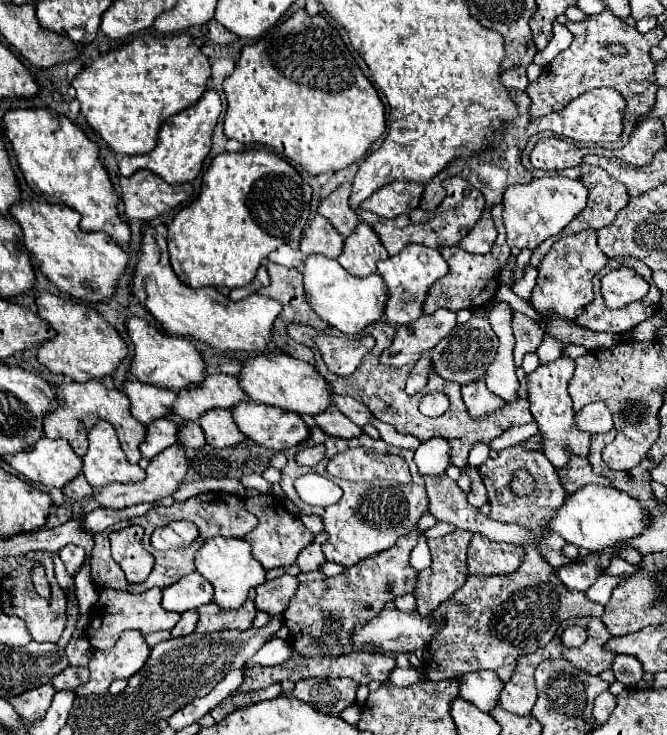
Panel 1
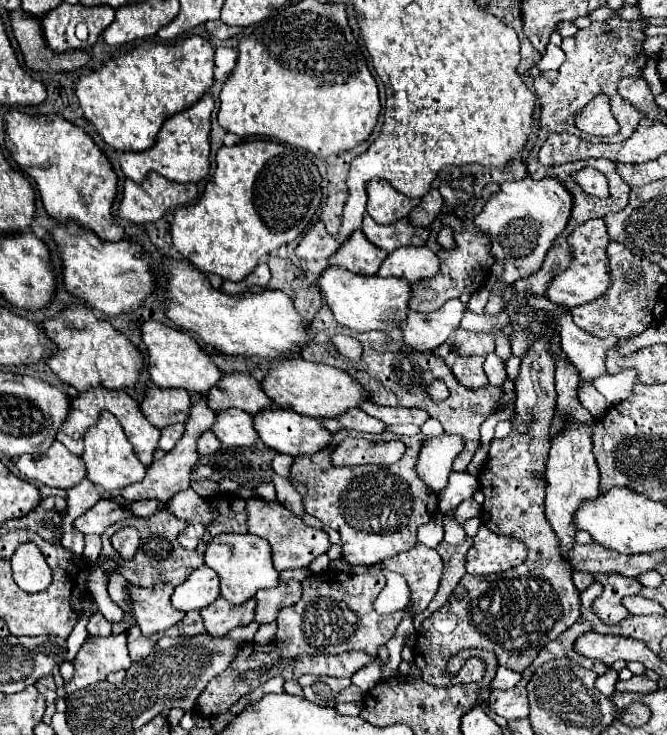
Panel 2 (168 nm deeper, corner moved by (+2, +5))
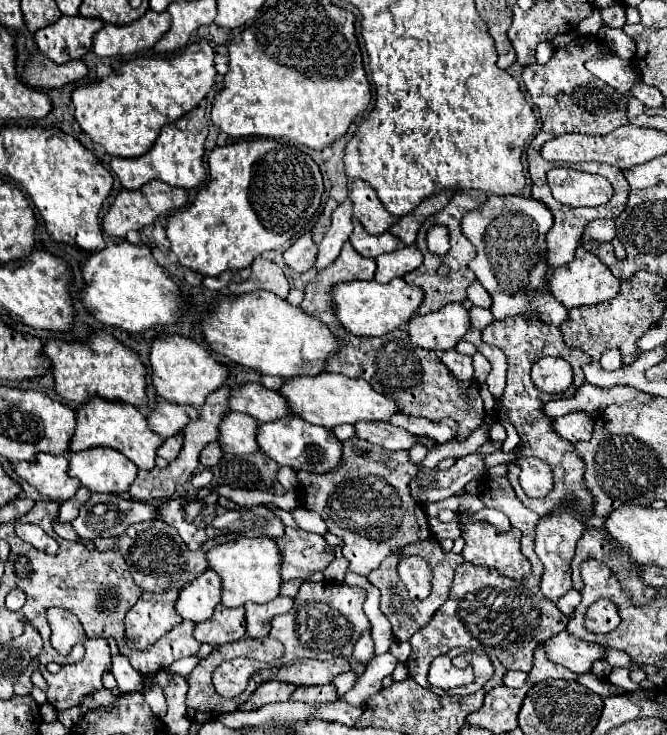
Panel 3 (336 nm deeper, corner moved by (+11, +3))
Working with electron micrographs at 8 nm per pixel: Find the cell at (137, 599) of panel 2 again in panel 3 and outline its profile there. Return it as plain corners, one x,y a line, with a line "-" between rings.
166,590
162,594
152,594
152,592
142,592
140,600
132,606
132,610
126,616
126,644
134,650
146,650
150,648
160,636
164,636
170,628
182,622
182,618
176,614
176,598
178,590

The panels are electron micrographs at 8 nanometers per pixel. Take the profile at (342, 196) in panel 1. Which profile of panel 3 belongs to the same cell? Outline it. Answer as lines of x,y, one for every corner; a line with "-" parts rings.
330,198
330,200
326,202
326,206
324,206
324,210
322,210
322,214
320,214
320,218
316,220
316,224
314,224
314,228
312,228
312,238
314,238
316,244
322,242
324,234
326,234
326,230
328,230
328,226
330,226
330,214
332,214
332,210
334,210
336,206
338,206
338,202

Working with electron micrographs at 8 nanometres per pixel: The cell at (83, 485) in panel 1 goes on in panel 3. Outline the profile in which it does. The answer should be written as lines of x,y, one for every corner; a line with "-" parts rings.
80,486
78,492
76,492
70,500
66,500
66,502
60,504
60,512
58,512
58,518
56,518
56,520
58,520
58,522
72,522
72,520
78,516
80,506
82,506
88,498
90,498
88,488

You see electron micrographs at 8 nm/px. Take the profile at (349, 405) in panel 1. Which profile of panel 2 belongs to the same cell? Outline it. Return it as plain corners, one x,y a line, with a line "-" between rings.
371,402
361,404
361,410
377,420
381,420
383,424
391,426
391,424
417,424
421,426
429,416
423,410
415,410
415,408
387,408
387,406
377,406

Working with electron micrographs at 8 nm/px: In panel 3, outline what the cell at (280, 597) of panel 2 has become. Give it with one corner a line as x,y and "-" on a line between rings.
278,596
274,602
270,604
252,604
248,602
246,608
246,624
248,624
248,636
250,638
264,638
270,634
270,622
274,616
278,614
286,614
292,608
292,598
288,596

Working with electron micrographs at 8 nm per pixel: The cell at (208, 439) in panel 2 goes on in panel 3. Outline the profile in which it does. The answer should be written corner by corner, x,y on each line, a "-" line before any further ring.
210,442
210,444
202,450
202,454
200,454
200,464
202,464
204,468
216,466
220,460
222,460
222,448
220,448
218,442

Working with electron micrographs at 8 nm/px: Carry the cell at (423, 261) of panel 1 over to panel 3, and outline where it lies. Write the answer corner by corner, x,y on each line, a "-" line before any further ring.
406,246
402,250
380,254
376,258
376,264
378,264
378,268
376,268
374,280
386,284
392,278
398,278
398,276
404,276
404,274
416,270
422,264
422,254
416,246

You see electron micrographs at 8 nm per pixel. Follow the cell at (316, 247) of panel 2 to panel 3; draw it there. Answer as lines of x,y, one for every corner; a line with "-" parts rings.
306,232
302,234
286,252
284,252
284,262
294,270
294,272
306,272
314,266
318,246
312,242
312,234

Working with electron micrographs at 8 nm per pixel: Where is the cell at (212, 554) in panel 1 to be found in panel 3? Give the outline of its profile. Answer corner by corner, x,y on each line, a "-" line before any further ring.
240,538
236,542
224,542
208,552
210,568
222,578
222,606
238,608
246,602
268,604
280,594
280,562
282,554
270,538

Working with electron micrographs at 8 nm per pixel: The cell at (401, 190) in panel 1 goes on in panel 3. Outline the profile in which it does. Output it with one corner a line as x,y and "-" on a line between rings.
364,180
350,182
350,200
352,200
352,214
360,220
368,234
384,234
390,230
392,224
398,222
396,216
388,214
382,202
376,198
372,186

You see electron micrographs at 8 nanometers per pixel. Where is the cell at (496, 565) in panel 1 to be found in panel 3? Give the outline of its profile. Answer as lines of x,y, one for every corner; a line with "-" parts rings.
458,512
456,520
460,522
460,530
462,530
462,538
466,542
464,546
464,560
478,564
478,566
488,566
488,568
496,568
500,574
512,578
512,580
524,580
530,572
532,566
528,562
528,558
524,558
524,554
520,552
520,536
522,532
512,528
506,534
500,534
492,524
488,524
486,520
472,520
472,512

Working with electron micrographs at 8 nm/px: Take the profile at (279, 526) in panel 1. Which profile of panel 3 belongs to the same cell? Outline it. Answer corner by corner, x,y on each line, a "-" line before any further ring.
286,528
286,534
284,538
276,538
276,544
280,546
280,552
284,556
282,560
282,568
280,568
280,574
282,574
282,580
308,580
310,574
314,572
322,572
326,570
326,566
334,560
334,554
326,550
326,540
318,534
310,534
306,530
300,530
300,528

